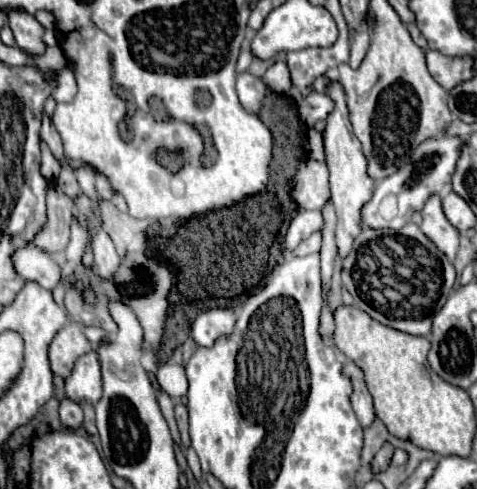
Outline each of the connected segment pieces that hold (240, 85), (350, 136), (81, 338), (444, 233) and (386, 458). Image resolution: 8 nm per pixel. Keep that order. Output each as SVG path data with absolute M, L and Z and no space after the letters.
M244 71L244 73L236 75L236 91L238 91L238 99L244 105L244 109L248 109L252 113L258 113L268 87L262 79Z
M332 81L330 85L330 97L334 99L336 107L326 119L326 131L324 131L324 149L326 149L326 165L330 173L330 191L332 191L332 205L336 209L336 245L340 249L340 257L346 257L352 249L352 241L360 233L360 223L362 223L362 207L372 199L374 185L376 181L368 175L368 161L362 153L362 143L356 139L350 119L348 119L348 109L346 109L346 93L342 91L342 85L338 81Z
M68 323L66 327L62 327L62 331L58 331L58 335L50 345L52 373L66 379L72 373L76 359L86 351L92 351L92 345L86 339L82 327Z
M438 195L434 199L426 201L426 207L422 209L422 233L448 257L448 261L454 261L456 251L458 251L458 229L452 227L452 223L446 219L442 211L442 201Z
M384 443L382 449L376 453L374 461L372 461L372 469L374 471L384 471L388 465L390 465L390 457L394 453L394 447L390 443Z

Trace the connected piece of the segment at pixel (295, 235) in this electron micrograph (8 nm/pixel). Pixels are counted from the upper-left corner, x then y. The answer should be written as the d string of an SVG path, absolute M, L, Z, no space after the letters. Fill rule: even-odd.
M300 211L290 227L288 227L288 233L286 233L286 255L290 255L290 251L306 237L310 237L314 231L320 231L324 225L324 219L322 219L322 213L320 211Z

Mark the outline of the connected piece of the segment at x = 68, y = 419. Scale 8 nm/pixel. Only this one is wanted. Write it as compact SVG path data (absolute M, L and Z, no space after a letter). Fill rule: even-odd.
M64 397L60 401L60 421L70 429L82 427L82 407L80 407L80 403Z

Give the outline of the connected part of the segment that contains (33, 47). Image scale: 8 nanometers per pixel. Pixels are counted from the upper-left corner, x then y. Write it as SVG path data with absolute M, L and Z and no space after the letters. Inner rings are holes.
M12 9L10 11L10 29L14 33L16 47L30 53L30 55L42 55L46 51L46 43L42 41L44 27L36 21L34 15L26 13L24 9Z

